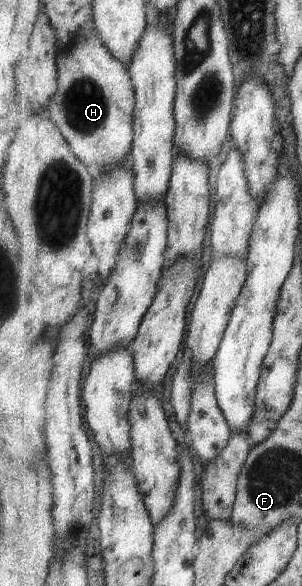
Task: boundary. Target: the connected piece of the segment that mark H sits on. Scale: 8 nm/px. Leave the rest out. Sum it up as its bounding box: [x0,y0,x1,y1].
[48,29,137,168]

